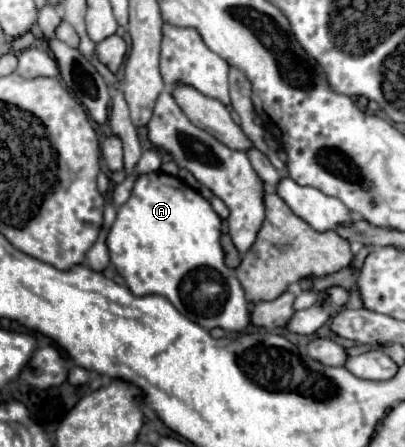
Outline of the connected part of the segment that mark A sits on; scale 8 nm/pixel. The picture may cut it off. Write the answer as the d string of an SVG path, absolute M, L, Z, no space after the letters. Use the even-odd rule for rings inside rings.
M157 170L157 172L137 176L131 198L117 210L117 220L107 236L107 248L109 248L111 264L115 266L117 274L123 276L123 280L127 282L133 294L137 296L159 294L167 298L185 318L203 326L205 330L211 330L215 326L223 330L245 330L251 324L251 306L235 272L225 266L219 238L221 238L221 218L213 210L209 200L203 198L195 188L183 184L181 178ZM213 272L219 274L217 278L225 286L225 294L215 304L207 304L205 300L199 298L199 290L197 290L199 280L195 278L197 274L209 276Z

